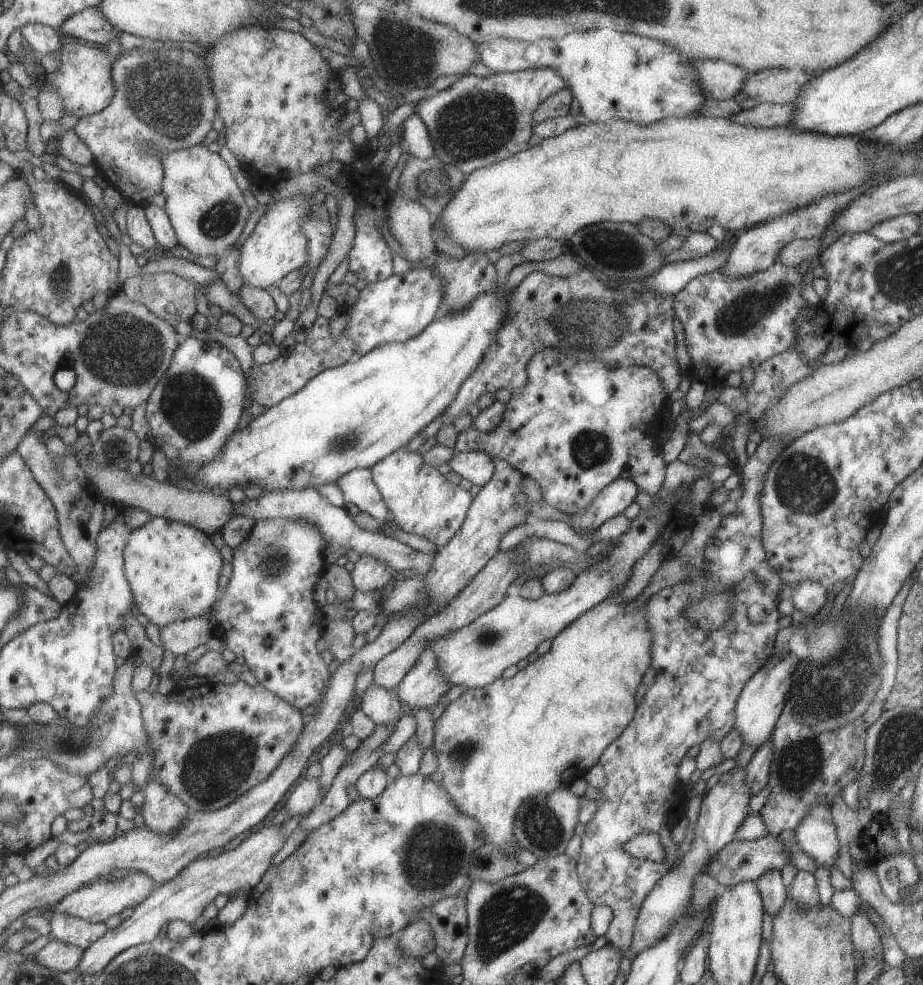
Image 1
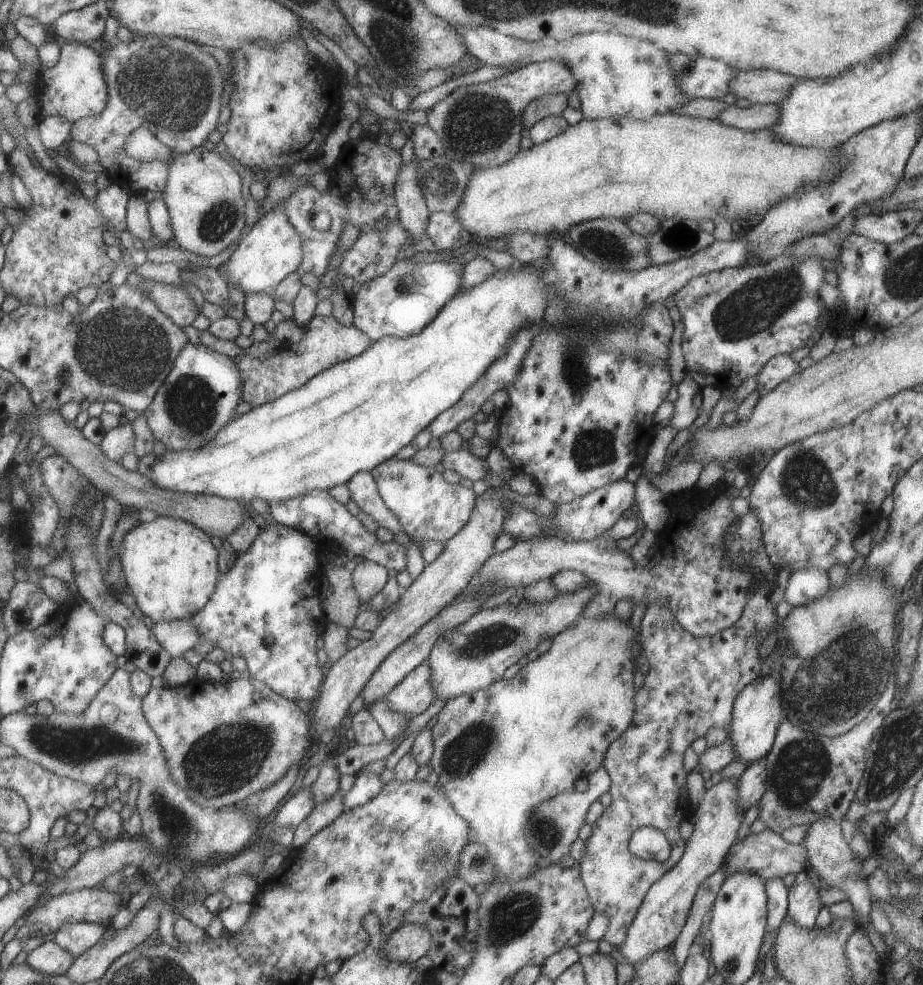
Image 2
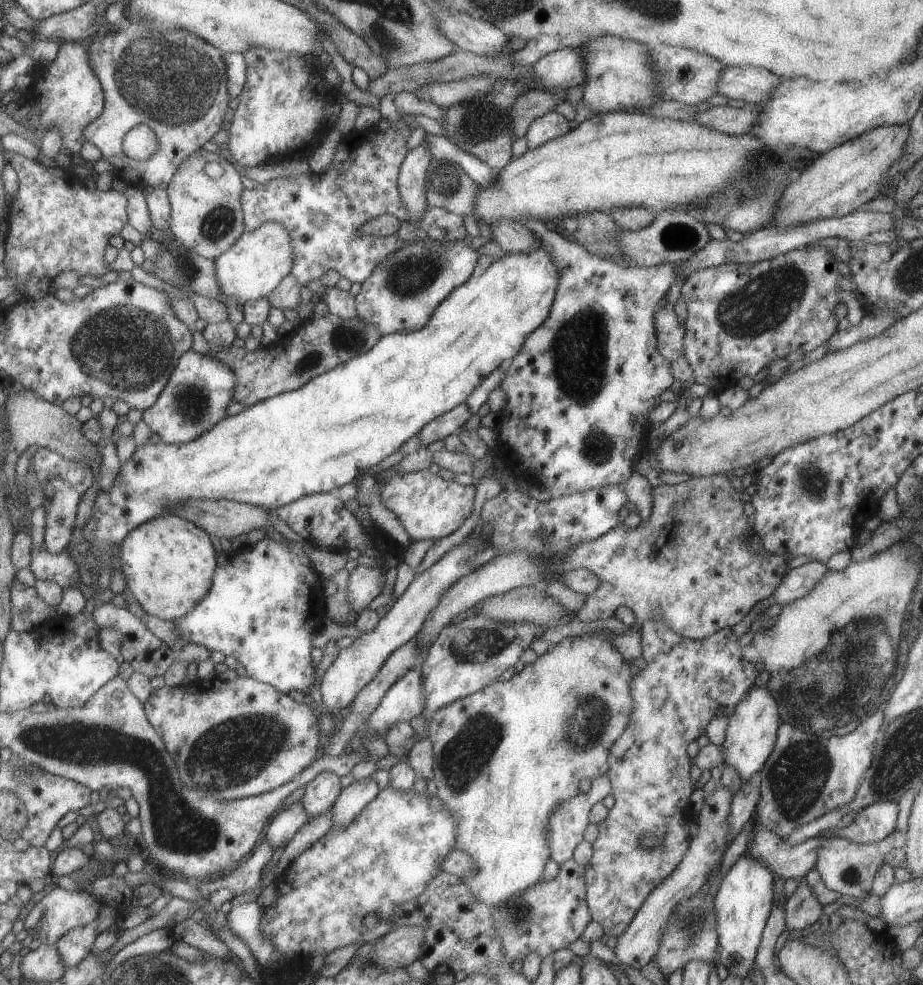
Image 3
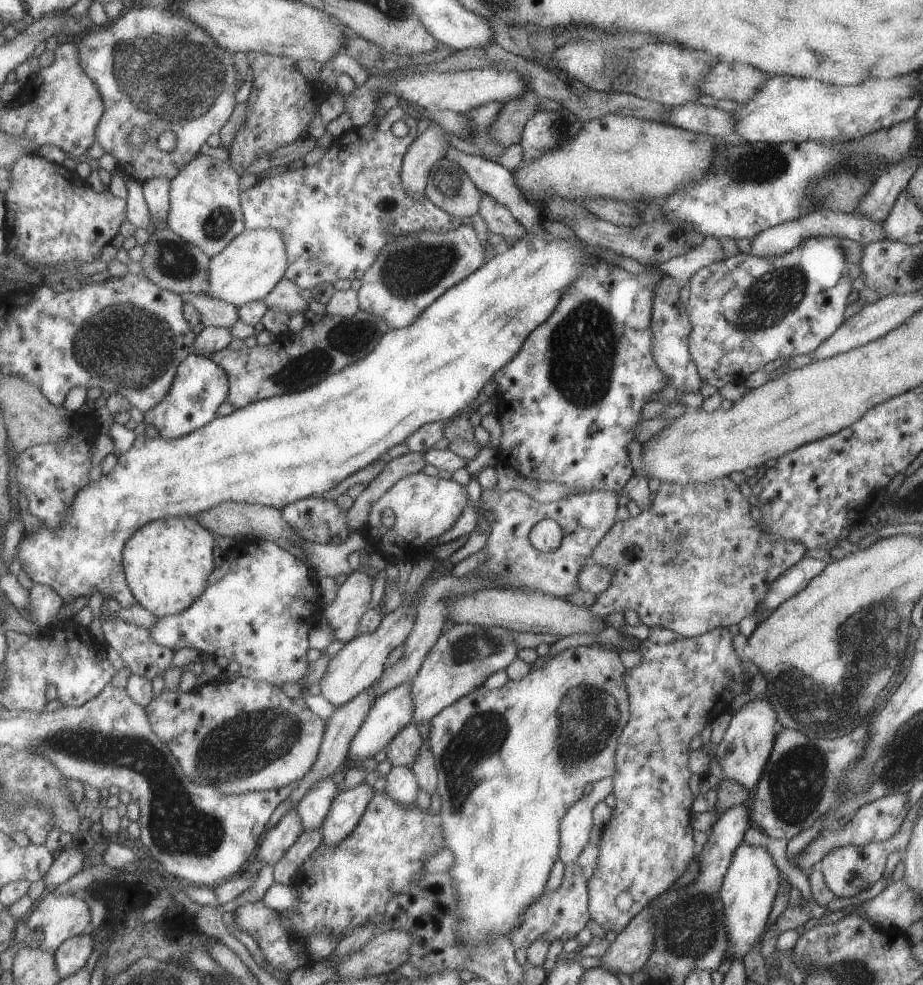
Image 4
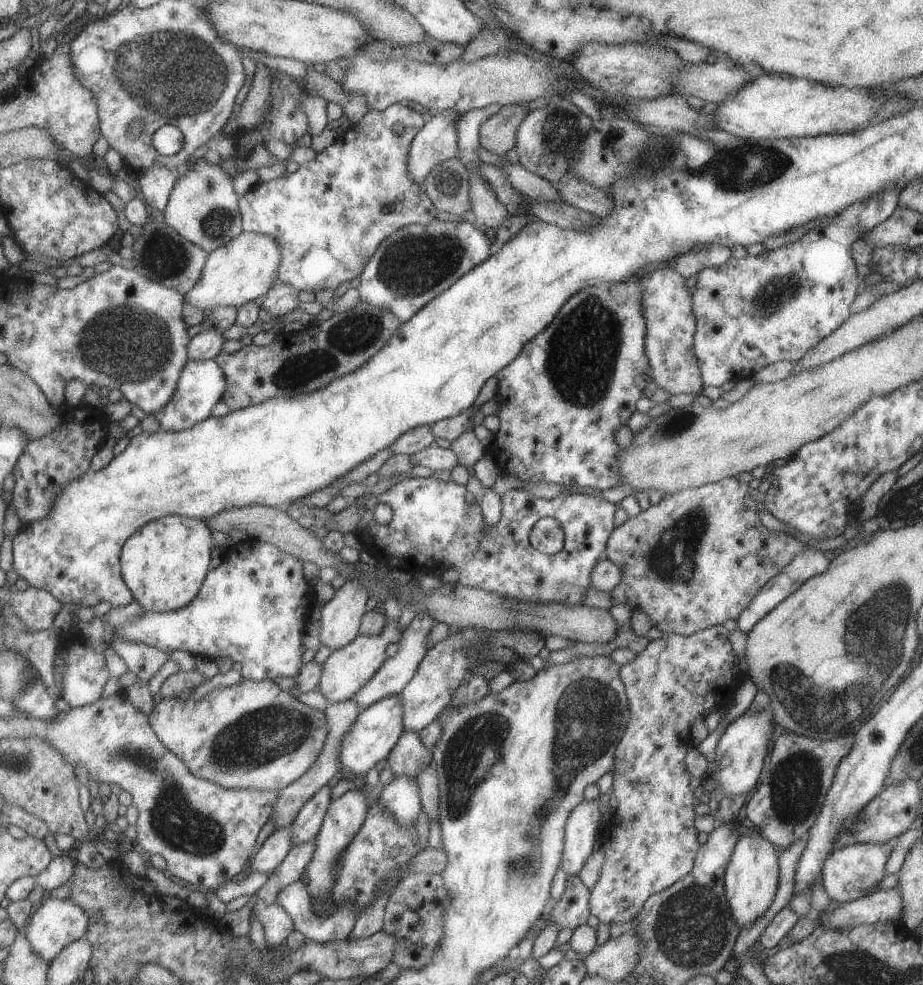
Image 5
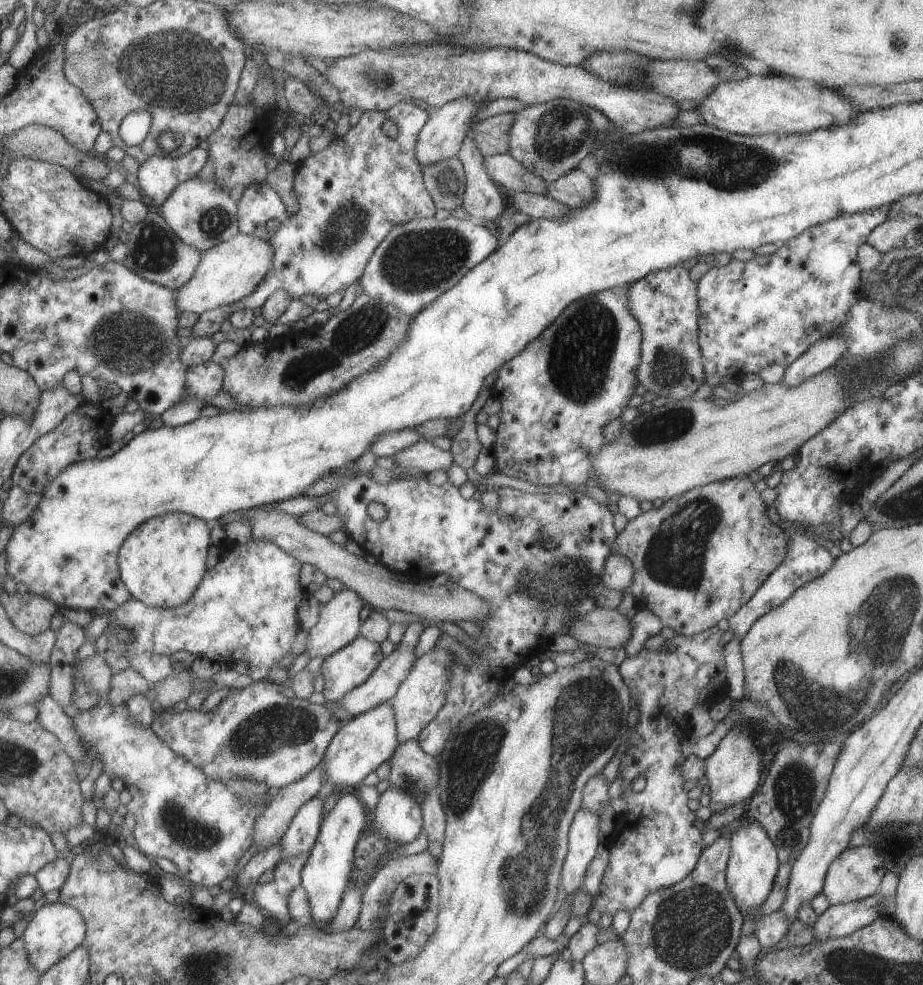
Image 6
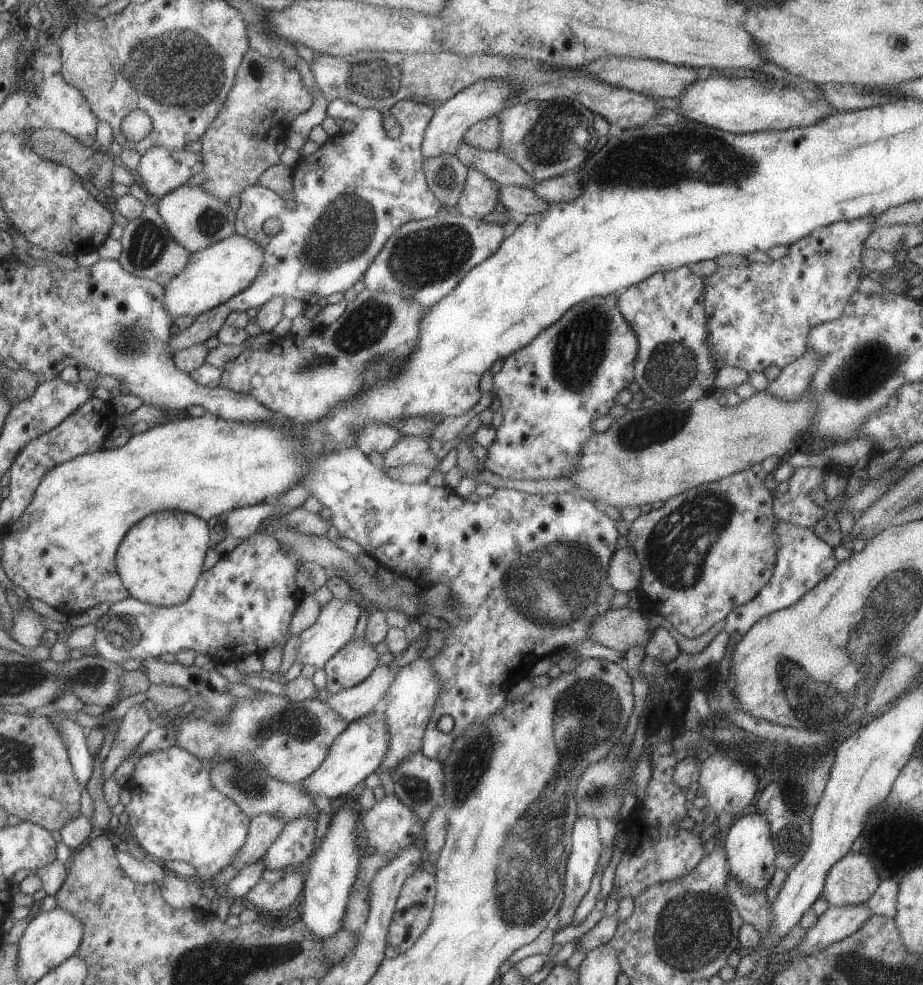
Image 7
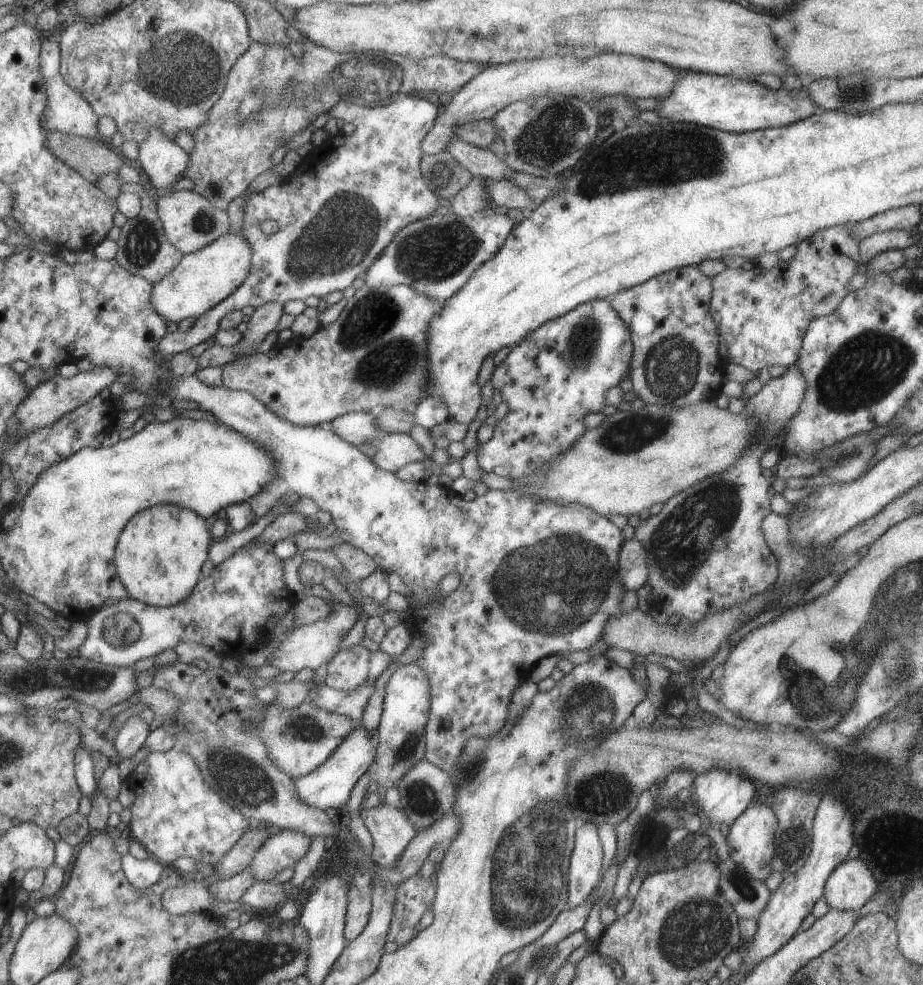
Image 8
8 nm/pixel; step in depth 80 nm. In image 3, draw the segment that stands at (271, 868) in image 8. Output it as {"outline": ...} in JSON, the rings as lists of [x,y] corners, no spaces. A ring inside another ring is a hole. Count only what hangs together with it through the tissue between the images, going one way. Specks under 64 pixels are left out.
{"outline":[[[321,771],[305,786],[303,808],[309,817],[320,815],[332,807],[340,792],[339,777],[333,771]]]}

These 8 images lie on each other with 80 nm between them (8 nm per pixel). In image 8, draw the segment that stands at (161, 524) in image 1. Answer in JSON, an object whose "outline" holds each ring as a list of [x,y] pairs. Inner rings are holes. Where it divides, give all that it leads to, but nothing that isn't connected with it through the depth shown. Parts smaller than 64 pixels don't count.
{"outline":[[[155,504],[151,508],[145,508],[127,520],[117,538],[113,552],[117,577],[128,596],[138,602],[153,607],[169,607],[184,602],[201,578],[200,569],[207,558],[211,538],[205,518],[195,514],[193,510],[185,510],[173,504]]]}

